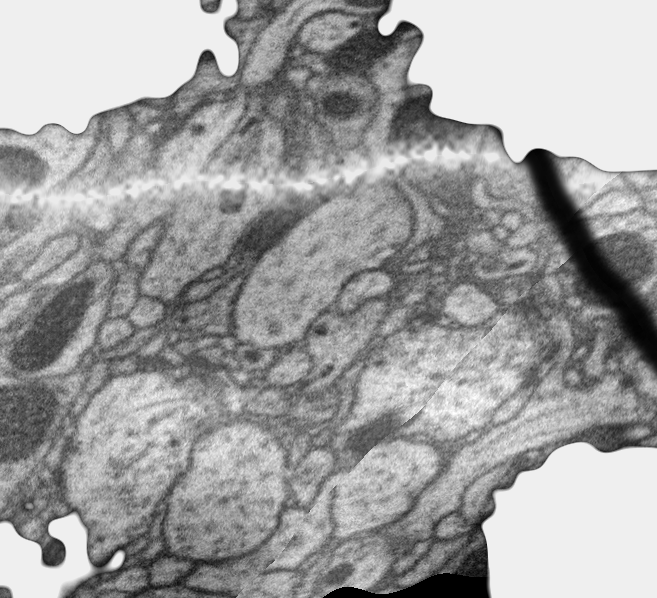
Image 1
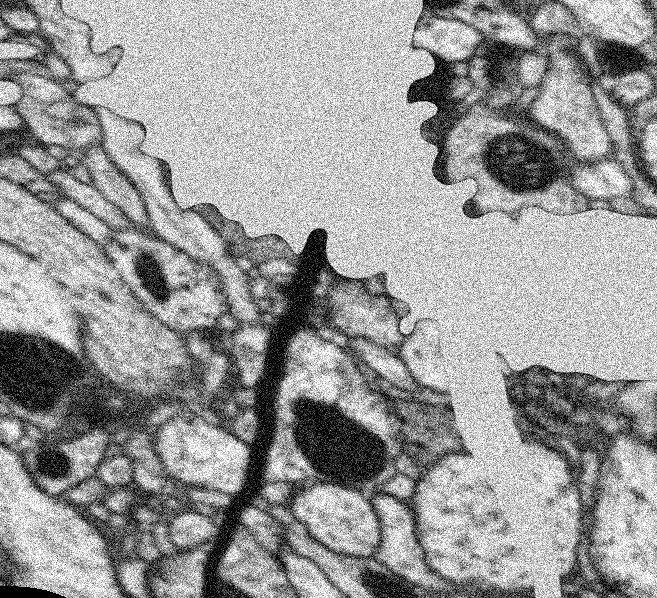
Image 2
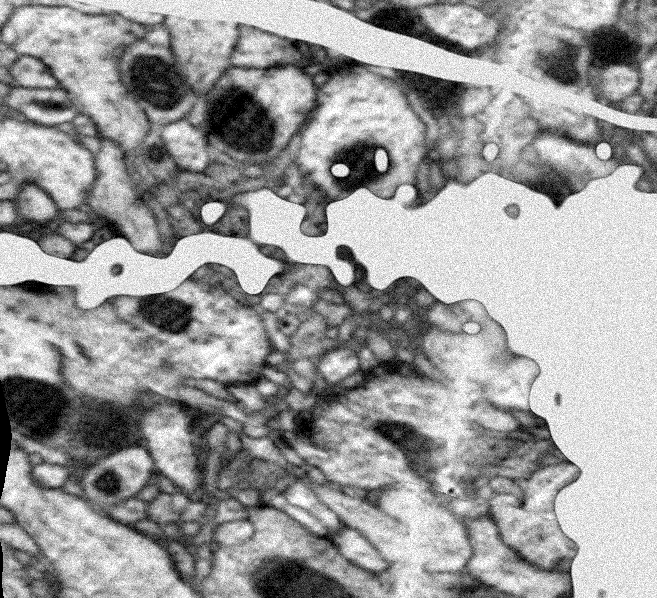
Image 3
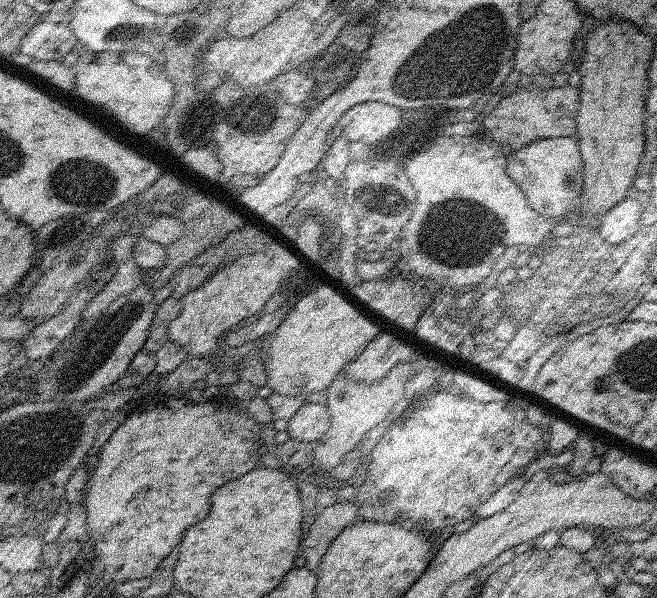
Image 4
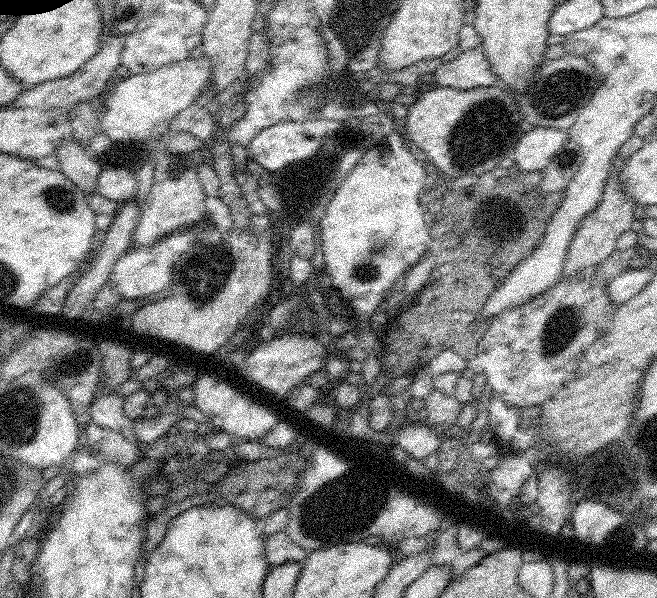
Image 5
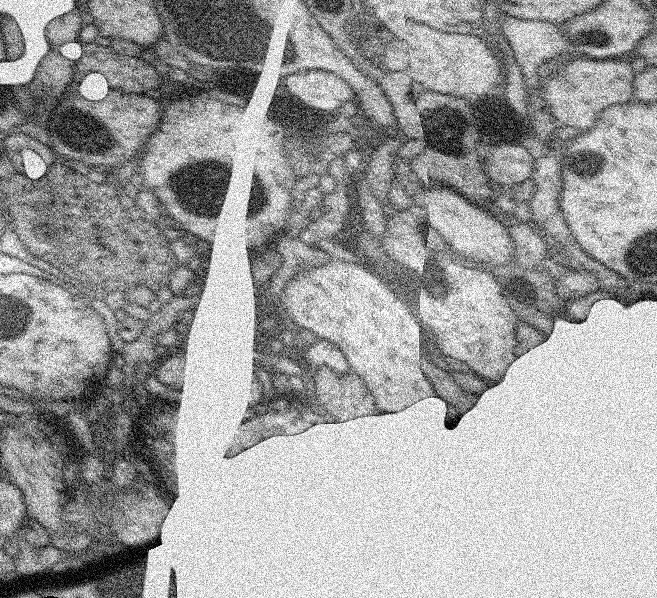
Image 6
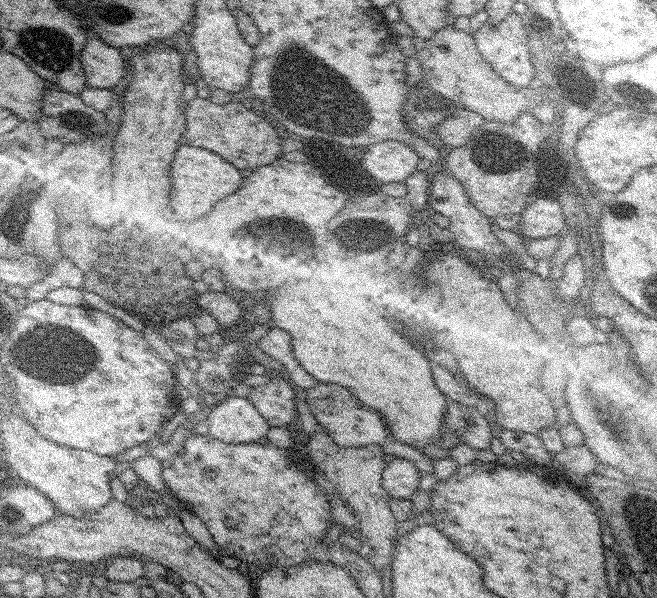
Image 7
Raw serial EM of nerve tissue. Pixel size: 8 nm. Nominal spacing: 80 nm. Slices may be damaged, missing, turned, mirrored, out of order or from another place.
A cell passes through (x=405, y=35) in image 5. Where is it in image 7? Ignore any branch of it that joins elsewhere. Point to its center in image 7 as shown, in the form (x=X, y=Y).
(x=224, y=60)

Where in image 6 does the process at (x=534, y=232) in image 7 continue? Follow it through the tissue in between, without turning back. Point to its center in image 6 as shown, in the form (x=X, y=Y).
(x=509, y=164)

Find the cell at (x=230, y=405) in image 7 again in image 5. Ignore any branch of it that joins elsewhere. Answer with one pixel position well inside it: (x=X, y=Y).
(x=416, y=438)

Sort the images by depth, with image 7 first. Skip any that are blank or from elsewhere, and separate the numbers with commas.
7, 4, 1, 6, 3, 5, 2

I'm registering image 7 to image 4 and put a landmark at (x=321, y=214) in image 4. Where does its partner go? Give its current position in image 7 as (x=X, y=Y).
(x=424, y=256)

